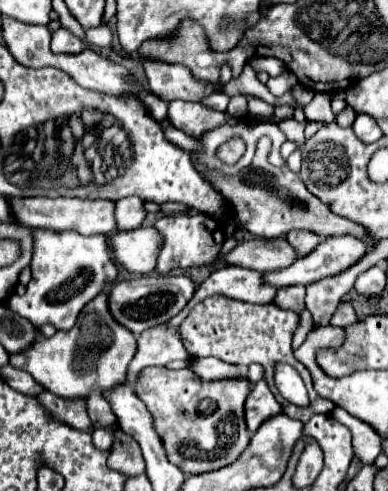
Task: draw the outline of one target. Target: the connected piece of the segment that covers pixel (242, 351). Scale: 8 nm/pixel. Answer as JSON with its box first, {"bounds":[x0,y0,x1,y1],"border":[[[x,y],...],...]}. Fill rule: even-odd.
{"bounds":[179,294,335,422],"border":[[[221,294],[209,296],[203,302],[199,302],[189,316],[183,320],[183,324],[179,326],[179,336],[181,342],[187,350],[189,356],[215,356],[223,362],[229,364],[237,364],[237,366],[249,366],[251,362],[245,360],[253,360],[257,364],[261,364],[265,368],[265,382],[271,388],[273,396],[277,398],[279,404],[283,404],[283,412],[299,422],[309,422],[309,418],[313,414],[319,412],[331,412],[335,408],[335,404],[331,400],[321,398],[315,388],[313,388],[313,380],[309,370],[297,362],[297,358],[293,356],[293,348],[291,348],[291,340],[295,330],[299,328],[299,314],[293,310],[283,310],[277,304],[249,304],[243,300],[235,300],[235,298],[227,298]],[[275,362],[285,362],[291,364],[303,378],[307,390],[309,390],[309,398],[311,398],[311,406],[309,408],[297,408],[295,404],[289,404],[285,398],[281,398],[281,394],[277,392],[275,384],[273,384],[273,364]]]}

